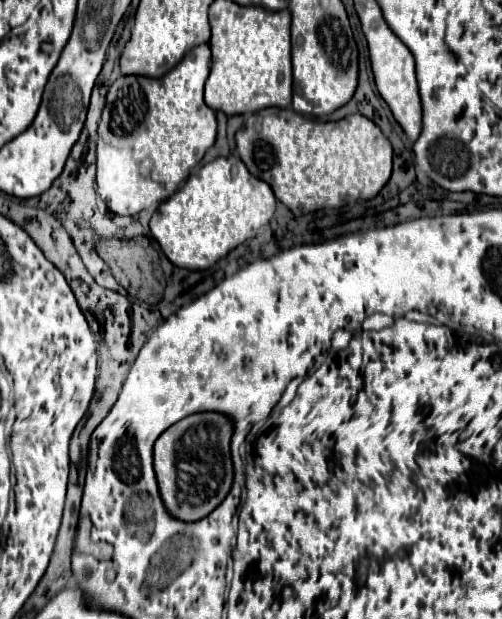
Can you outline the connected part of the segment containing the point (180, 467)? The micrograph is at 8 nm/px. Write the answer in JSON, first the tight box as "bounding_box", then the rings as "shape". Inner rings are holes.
{"bounding_box":[155,412,233,522],"shape":[[[201,412],[167,428],[155,442],[155,474],[165,510],[181,522],[197,522],[211,514],[231,490],[233,462],[229,442],[233,424],[219,412]]]}

